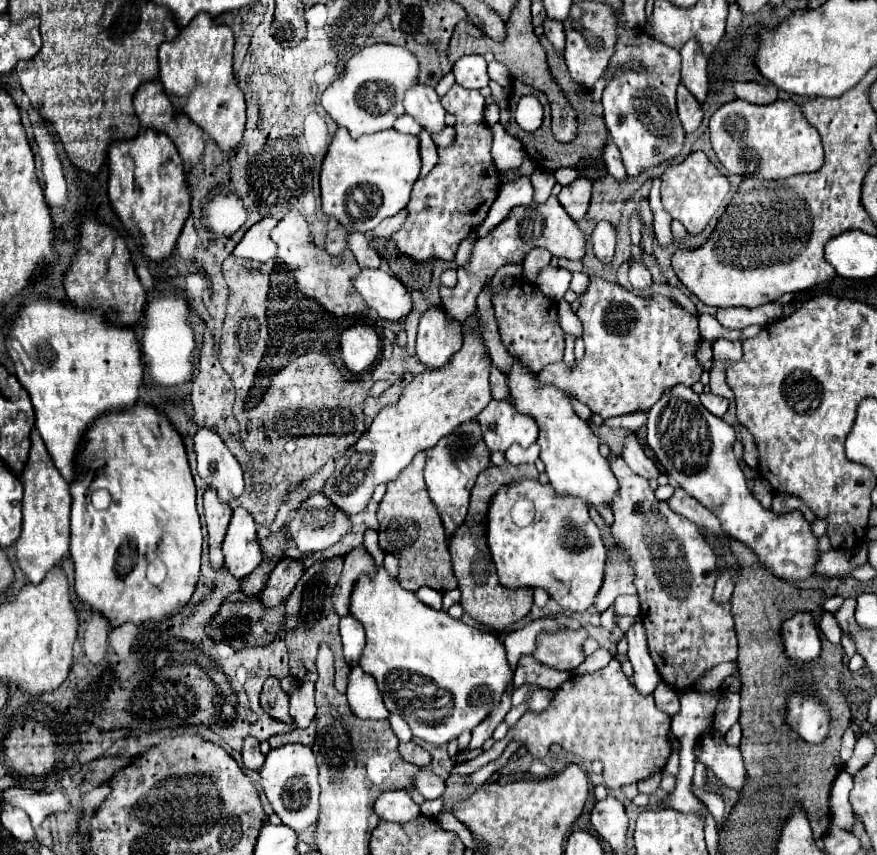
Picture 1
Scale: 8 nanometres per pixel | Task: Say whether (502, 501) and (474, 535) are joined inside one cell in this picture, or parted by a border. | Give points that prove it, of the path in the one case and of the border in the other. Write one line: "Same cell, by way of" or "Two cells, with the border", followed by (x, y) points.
Two cells, with the border (533, 590), (530, 588), (510, 589), (500, 583), (488, 549), (485, 526), (487, 525), (489, 502), (498, 489), (522, 477), (538, 479)

